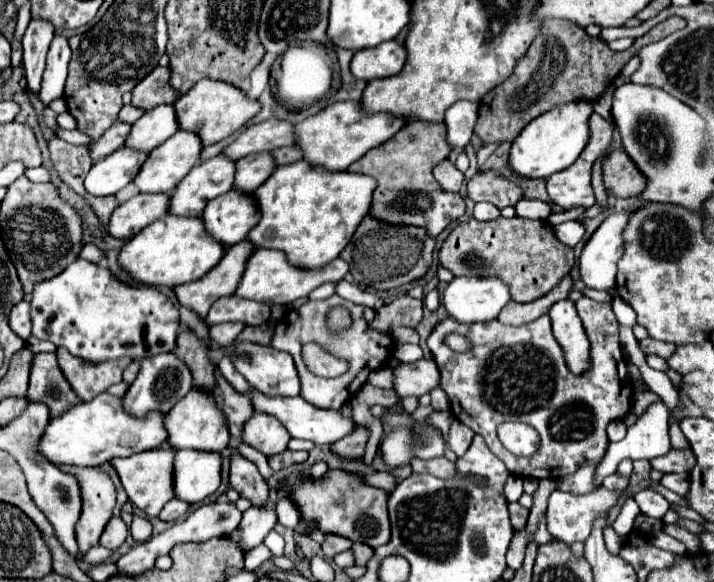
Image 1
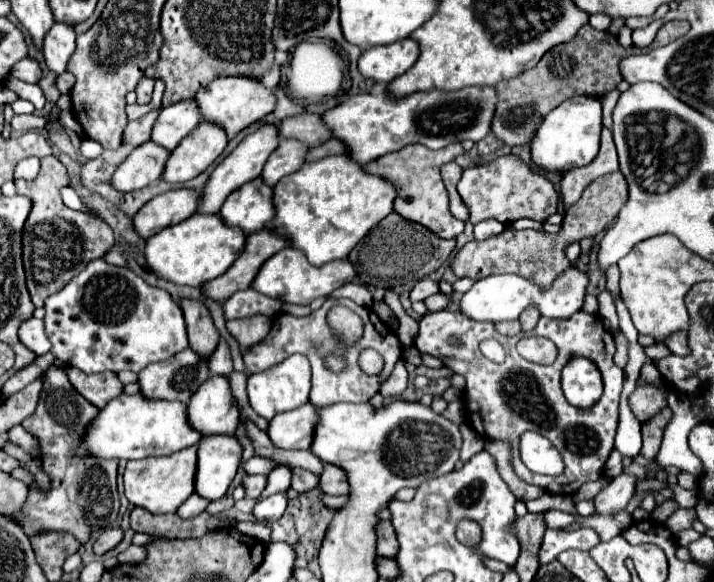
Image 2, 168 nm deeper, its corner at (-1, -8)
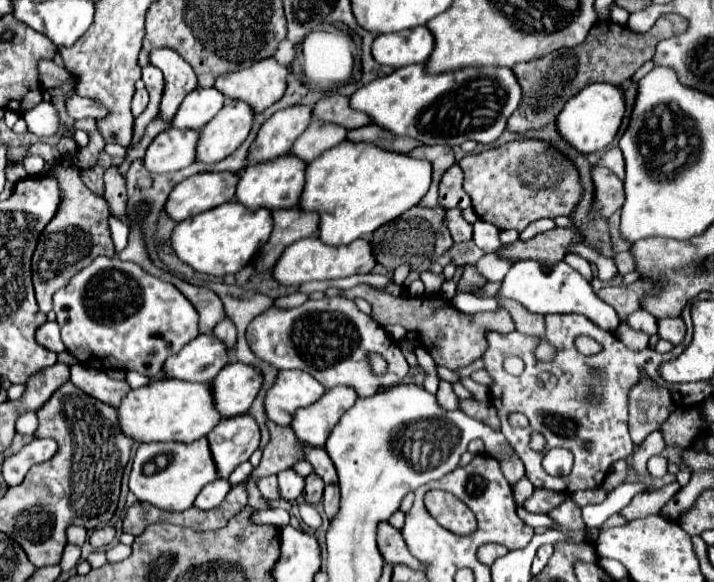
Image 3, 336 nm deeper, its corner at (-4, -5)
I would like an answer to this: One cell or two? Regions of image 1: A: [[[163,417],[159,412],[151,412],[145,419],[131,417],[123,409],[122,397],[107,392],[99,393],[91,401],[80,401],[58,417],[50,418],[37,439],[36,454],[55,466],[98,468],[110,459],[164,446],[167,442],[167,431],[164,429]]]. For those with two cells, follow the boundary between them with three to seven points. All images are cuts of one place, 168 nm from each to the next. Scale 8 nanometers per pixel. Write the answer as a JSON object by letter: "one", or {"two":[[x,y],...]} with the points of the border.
{"A":"one"}

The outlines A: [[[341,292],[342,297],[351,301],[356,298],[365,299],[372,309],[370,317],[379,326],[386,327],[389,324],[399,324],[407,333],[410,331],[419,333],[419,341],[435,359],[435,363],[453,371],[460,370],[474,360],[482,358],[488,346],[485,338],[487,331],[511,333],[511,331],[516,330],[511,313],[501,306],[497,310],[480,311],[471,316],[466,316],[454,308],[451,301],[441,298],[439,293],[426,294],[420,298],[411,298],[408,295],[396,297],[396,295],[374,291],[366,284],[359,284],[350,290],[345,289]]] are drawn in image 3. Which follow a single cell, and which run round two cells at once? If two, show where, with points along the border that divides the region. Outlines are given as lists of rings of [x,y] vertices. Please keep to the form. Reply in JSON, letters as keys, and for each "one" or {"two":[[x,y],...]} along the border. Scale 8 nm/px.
{"A":"one"}

